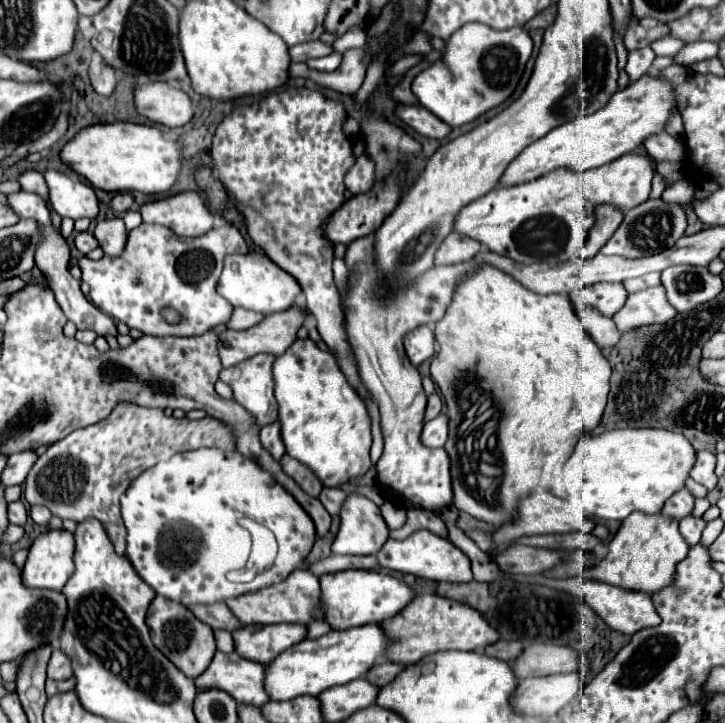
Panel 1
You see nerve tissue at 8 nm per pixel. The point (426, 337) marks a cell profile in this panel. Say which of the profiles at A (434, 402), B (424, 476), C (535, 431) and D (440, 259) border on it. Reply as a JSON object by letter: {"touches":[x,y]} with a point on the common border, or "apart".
{"A":"apart","B":{"touches":[403,344]},"C":{"touches":[434,341]},"D":"apart"}

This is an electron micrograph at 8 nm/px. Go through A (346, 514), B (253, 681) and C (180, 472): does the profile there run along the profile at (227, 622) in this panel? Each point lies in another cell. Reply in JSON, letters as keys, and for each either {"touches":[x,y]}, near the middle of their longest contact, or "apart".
{"A":"apart","B":"apart","C":{"touches":[206,604]}}

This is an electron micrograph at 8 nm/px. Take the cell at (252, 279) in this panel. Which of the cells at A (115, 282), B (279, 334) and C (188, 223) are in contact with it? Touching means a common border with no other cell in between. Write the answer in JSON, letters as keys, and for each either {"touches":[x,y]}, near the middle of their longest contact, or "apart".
{"A":{"touches":[220,275]},"B":{"touches":[278,311]},"C":"apart"}

